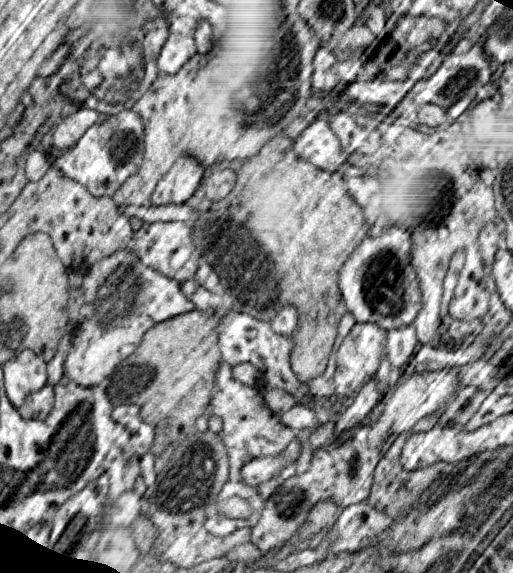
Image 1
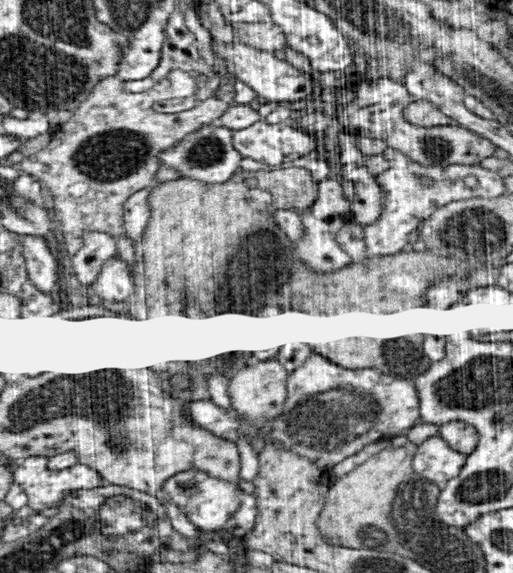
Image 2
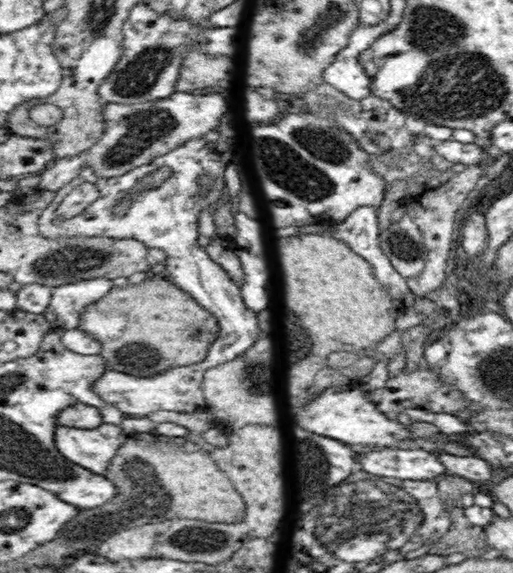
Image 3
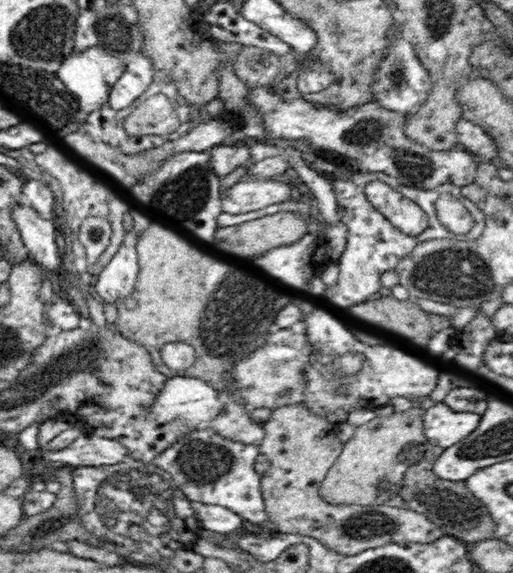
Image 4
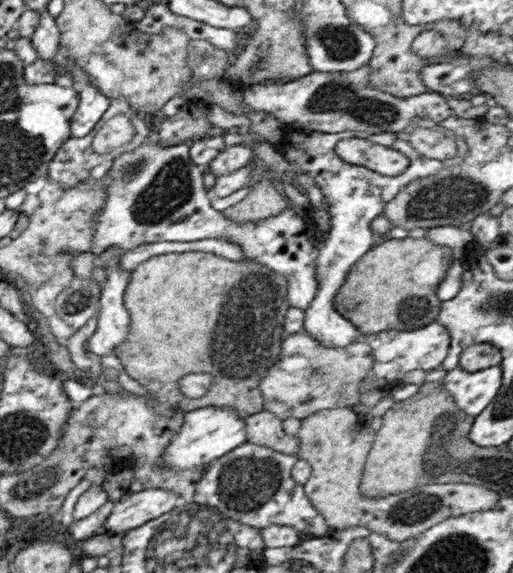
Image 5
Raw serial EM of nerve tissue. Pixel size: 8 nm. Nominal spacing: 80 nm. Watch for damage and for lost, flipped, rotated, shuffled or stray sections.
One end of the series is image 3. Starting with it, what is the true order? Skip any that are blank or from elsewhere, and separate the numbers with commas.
3, 5, 4, 1, 2

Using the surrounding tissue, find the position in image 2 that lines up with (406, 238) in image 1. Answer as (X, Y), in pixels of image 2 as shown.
(157, 155)

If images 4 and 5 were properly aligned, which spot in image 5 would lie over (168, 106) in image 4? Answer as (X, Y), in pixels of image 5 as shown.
(129, 117)

